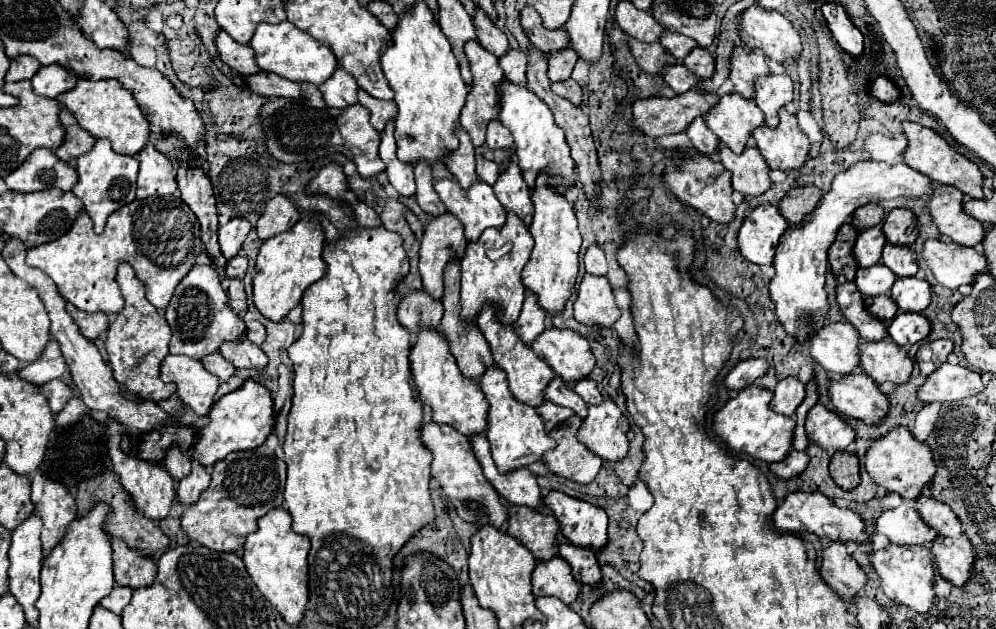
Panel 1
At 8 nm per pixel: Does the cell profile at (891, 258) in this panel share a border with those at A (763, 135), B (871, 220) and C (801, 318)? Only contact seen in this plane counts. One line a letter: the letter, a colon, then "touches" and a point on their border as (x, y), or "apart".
A: apart
B: apart
C: apart

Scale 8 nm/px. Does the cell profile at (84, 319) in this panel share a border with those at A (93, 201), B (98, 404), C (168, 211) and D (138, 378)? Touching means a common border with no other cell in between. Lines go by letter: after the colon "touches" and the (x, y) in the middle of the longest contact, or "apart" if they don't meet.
A: apart
B: touches (76, 324)
C: touches (87, 311)
D: touches (108, 325)

